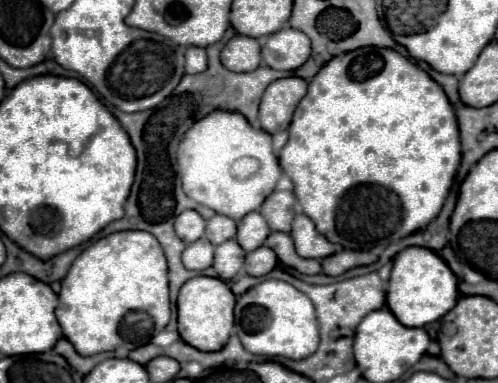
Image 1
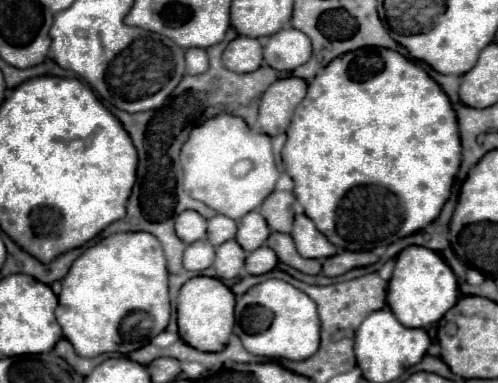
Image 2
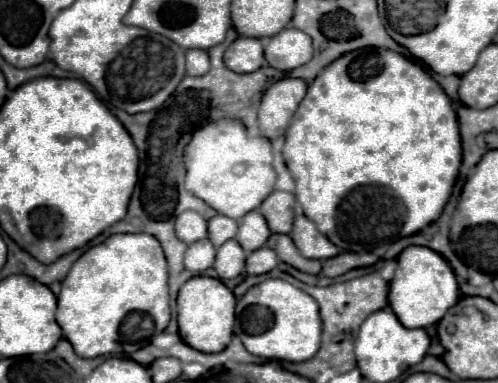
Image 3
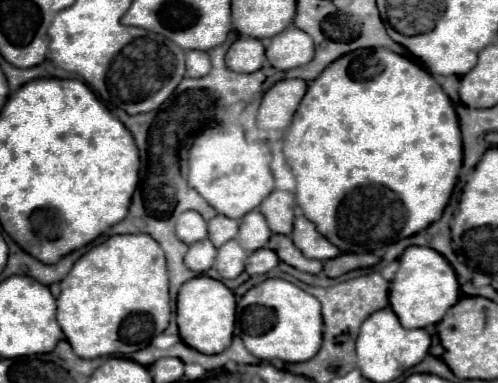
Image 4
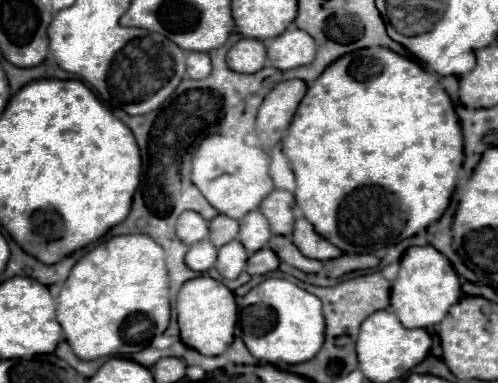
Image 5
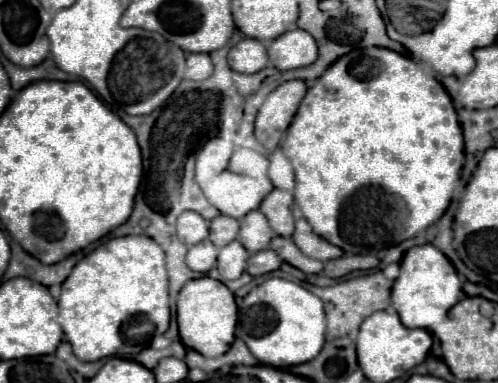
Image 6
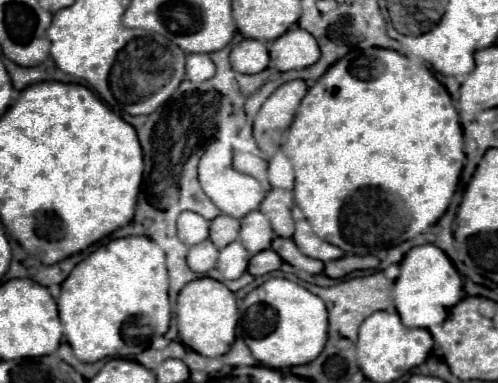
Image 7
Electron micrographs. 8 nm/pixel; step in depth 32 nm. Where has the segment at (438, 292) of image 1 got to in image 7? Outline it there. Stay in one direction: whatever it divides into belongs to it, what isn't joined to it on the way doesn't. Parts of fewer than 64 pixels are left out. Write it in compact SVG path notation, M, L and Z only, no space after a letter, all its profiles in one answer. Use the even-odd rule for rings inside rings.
M434 244L414 246L400 262L400 276L394 282L394 308L408 328L432 328L440 324L448 310L464 298L462 278L450 258Z

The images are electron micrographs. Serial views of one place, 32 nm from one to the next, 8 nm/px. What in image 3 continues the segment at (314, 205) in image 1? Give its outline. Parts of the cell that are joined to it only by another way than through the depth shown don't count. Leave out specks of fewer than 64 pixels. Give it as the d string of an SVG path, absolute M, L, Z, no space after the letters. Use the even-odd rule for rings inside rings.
M362 48L362 50L348 52L340 58L336 58L308 86L308 94L300 102L300 106L296 110L296 118L292 118L292 124L286 130L286 142L282 148L282 156L288 166L288 172L296 180L296 190L294 190L296 200L300 202L304 214L316 224L316 228L324 236L328 236L328 240L332 240L332 244L336 244L340 250L370 252L376 246L380 246L380 242L390 244L404 236L420 232L422 228L426 228L440 216L444 204L448 202L448 198L452 194L452 186L454 186L454 180L456 180L456 174L458 174L458 168L462 162L462 146L460 146L458 120L456 120L456 112L452 110L450 98L440 88L440 84L428 76L428 72L422 66L418 66L412 60L404 58L402 54L386 50L386 48Z

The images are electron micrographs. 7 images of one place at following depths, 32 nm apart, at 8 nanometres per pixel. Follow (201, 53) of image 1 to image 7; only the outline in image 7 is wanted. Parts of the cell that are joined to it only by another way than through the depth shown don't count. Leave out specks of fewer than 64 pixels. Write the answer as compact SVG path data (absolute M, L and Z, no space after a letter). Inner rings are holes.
M188 54L186 58L186 76L192 82L204 82L214 76L214 62L208 54Z

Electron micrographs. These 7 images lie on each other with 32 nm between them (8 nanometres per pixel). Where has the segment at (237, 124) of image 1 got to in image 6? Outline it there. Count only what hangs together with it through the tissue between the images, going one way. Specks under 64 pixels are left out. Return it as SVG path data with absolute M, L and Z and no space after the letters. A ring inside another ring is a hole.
M214 136L202 144L196 156L196 174L194 180L198 182L204 196L210 200L212 206L216 206L222 214L232 218L242 218L248 212L256 210L260 206L260 200L272 192L272 182L268 178L268 158L256 150L248 150L242 146L236 146L232 142L222 142L222 138ZM218 146L224 150L218 160Z

